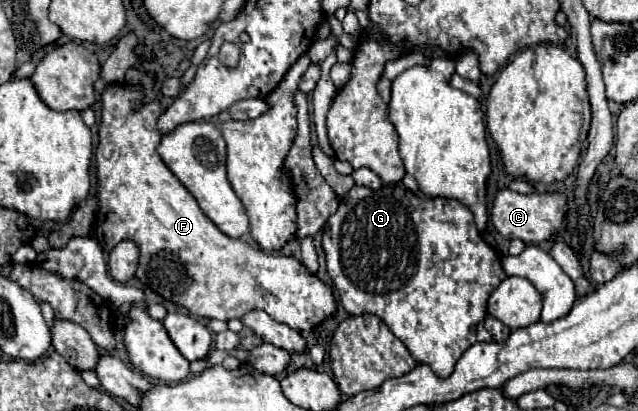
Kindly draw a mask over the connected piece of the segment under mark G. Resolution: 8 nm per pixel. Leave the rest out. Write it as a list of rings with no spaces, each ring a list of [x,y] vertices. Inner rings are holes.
[[[399,184],[379,190],[353,186],[325,224],[323,250],[343,308],[351,316],[379,316],[405,344],[413,360],[427,364],[439,378],[451,376],[459,356],[471,344],[493,340],[483,326],[483,318],[487,298],[501,284],[503,268],[497,252],[481,238],[471,210],[459,200],[417,196]]]

